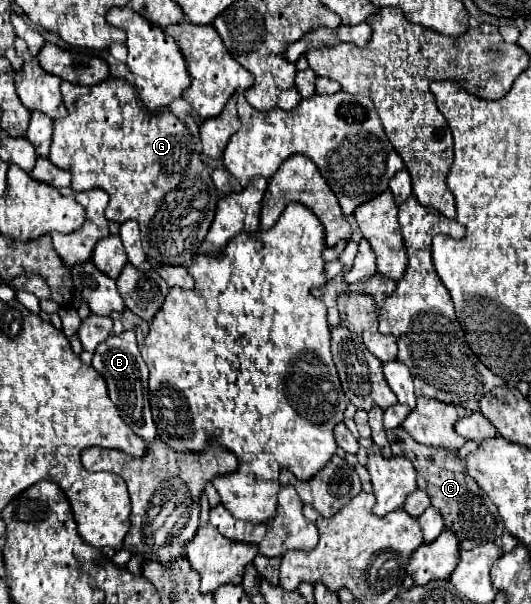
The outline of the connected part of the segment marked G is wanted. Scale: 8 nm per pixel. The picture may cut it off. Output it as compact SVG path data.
M108 77L96 85L62 81L62 101L68 109L68 117L54 121L54 137L48 159L56 167L72 173L72 189L84 191L98 187L110 195L106 219L116 223L124 223L128 219L138 221L144 253L150 259L160 265L188 265L214 219L218 193L186 123L168 109L160 113L144 109L136 95L136 87L122 77Z

